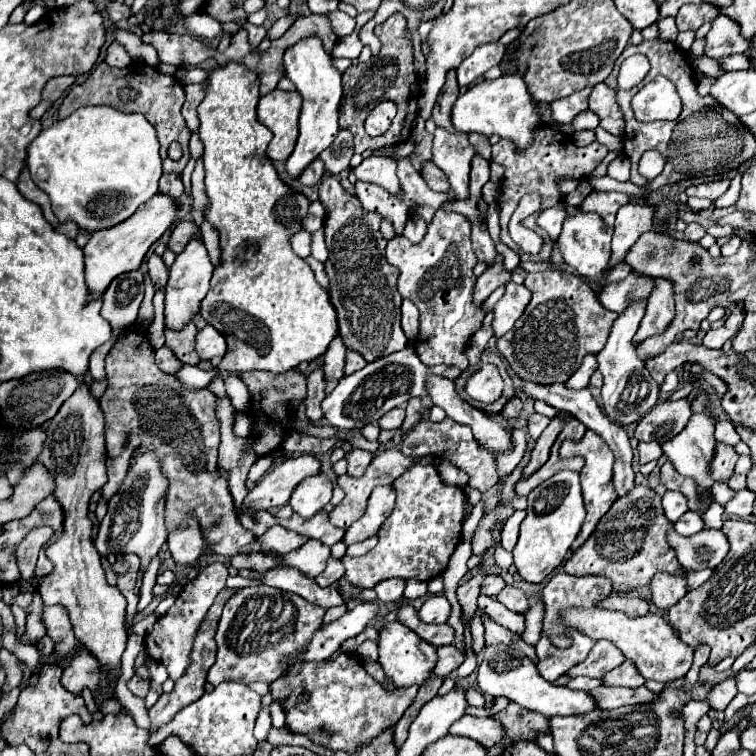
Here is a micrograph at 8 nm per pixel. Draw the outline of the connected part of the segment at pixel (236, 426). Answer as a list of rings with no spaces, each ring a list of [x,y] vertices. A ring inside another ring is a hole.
[[[235,412],[235,422],[233,422],[233,434],[235,436],[247,436],[251,434],[251,416],[249,414],[241,414],[241,412]]]

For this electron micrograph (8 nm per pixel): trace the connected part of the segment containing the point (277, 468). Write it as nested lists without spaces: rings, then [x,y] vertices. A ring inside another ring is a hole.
[[[313,454],[291,456],[287,460],[281,460],[249,492],[249,496],[245,498],[245,508],[249,510],[279,508],[289,502],[293,488],[301,480],[315,476],[319,472],[321,472],[321,460]]]

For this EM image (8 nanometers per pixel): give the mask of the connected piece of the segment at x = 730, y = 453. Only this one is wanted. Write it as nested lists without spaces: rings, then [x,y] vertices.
[[[717,442],[713,460],[711,460],[711,476],[715,482],[727,482],[735,474],[735,462],[739,454],[733,446]]]

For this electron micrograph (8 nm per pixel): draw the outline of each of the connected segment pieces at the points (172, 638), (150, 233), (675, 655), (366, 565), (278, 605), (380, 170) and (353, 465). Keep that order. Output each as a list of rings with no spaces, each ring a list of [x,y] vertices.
[[[211,562],[205,570],[201,570],[197,574],[195,580],[191,580],[181,590],[181,594],[177,596],[175,604],[167,610],[165,616],[161,616],[155,622],[153,632],[145,638],[145,650],[147,650],[147,654],[153,656],[157,662],[161,662],[167,668],[171,680],[179,680],[181,674],[183,674],[183,670],[185,670],[185,666],[189,666],[189,652],[191,652],[197,628],[199,628],[203,616],[207,614],[209,606],[213,604],[215,596],[219,594],[219,590],[225,588],[227,576],[229,576],[229,572],[227,572],[225,566],[221,566],[221,562]]]
[[[157,192],[151,200],[141,204],[141,208],[137,208],[137,212],[133,216],[129,216],[129,220],[125,220],[125,224],[117,224],[117,228],[103,228],[101,232],[93,232],[93,236],[89,238],[89,242],[83,248],[85,282],[91,290],[91,294],[95,298],[101,296],[105,292],[109,280],[113,280],[115,276],[119,276],[123,272],[137,270],[141,260],[145,258],[149,246],[157,238],[161,238],[161,234],[167,228],[171,228],[177,212],[179,212],[179,202],[173,200],[173,196],[165,196],[165,194]]]
[[[597,608],[597,610],[571,610],[567,614],[567,622],[571,626],[577,626],[579,630],[585,630],[593,640],[609,640],[613,642],[625,658],[633,660],[633,664],[637,666],[637,670],[645,676],[645,680],[655,680],[655,682],[675,682],[679,678],[683,678],[691,664],[693,664],[693,648],[689,648],[689,644],[681,642],[679,636],[675,634],[675,630],[669,626],[669,622],[659,616],[659,614],[645,614],[645,616],[637,616],[637,618],[629,618],[623,612],[613,612],[613,610],[605,610],[605,608]]]
[[[413,466],[393,482],[393,490],[397,494],[397,502],[377,534],[377,546],[361,558],[341,558],[345,578],[355,588],[373,588],[381,580],[389,578],[417,578],[427,582],[441,576],[447,568],[449,556],[461,540],[463,490],[443,484],[435,466]]]
[[[269,586],[257,588],[239,588],[227,600],[223,618],[217,628],[217,660],[209,670],[207,680],[213,686],[221,682],[265,682],[271,684],[285,670],[287,664],[281,664],[281,656],[293,656],[309,644],[309,636],[321,626],[325,610],[303,600],[297,594],[281,592]]]
[[[369,156],[369,158],[365,158],[359,166],[354,168],[353,172],[358,180],[379,184],[387,192],[399,194],[401,192],[401,184],[397,180],[395,168],[397,168],[395,158],[389,158],[389,156]]]
[[[353,448],[353,450],[347,454],[347,462],[349,462],[347,474],[349,474],[349,476],[361,476],[361,472],[365,472],[365,468],[371,464],[371,460],[373,460],[373,454],[371,454],[371,452]]]

